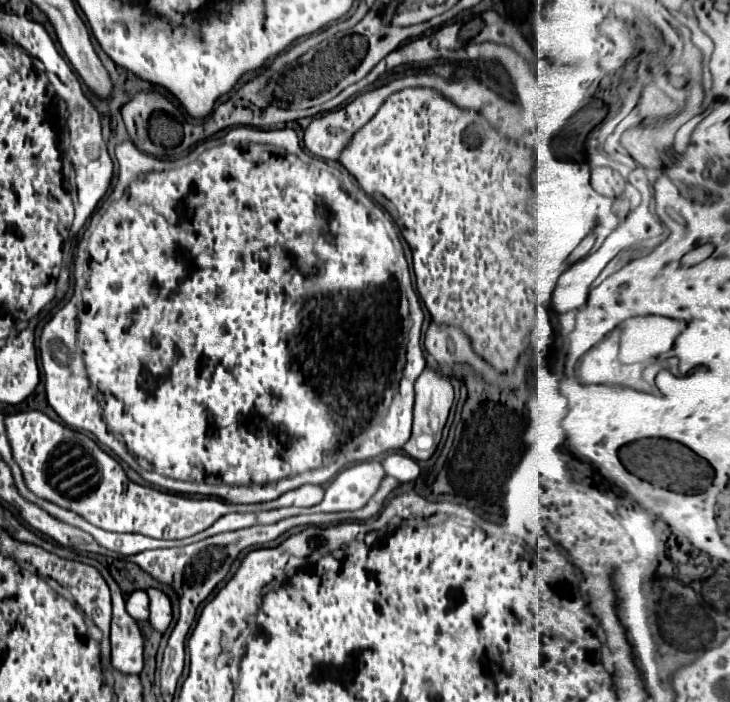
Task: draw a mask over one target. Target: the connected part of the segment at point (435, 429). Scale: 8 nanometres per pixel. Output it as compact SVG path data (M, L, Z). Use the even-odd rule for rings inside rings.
M426 368L420 378L414 384L414 392L416 392L416 402L414 402L414 426L412 426L411 437L403 446L403 450L417 461L424 461L431 458L437 449L442 437L444 424L450 412L450 406L454 402L454 390L452 384L448 382L448 378L436 374L434 370Z

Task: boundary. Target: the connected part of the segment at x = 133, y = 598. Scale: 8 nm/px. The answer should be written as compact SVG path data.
M136 590L130 594L128 602L126 602L126 610L132 618L136 620L148 620L148 594L144 590Z

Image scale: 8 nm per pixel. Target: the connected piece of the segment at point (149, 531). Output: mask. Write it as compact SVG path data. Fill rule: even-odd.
M38 410L18 412L6 416L6 430L12 444L14 460L20 464L24 472L24 480L28 488L50 502L56 502L62 508L74 510L92 522L98 528L108 532L136 532L150 538L188 538L194 536L208 526L212 526L218 518L230 512L258 512L258 510L274 510L282 506L314 506L324 498L324 488L316 484L304 484L292 492L282 494L270 502L258 504L228 504L222 500L192 500L180 494L162 492L150 486L140 486L132 482L118 460L106 454L88 434L66 428L46 414Z

